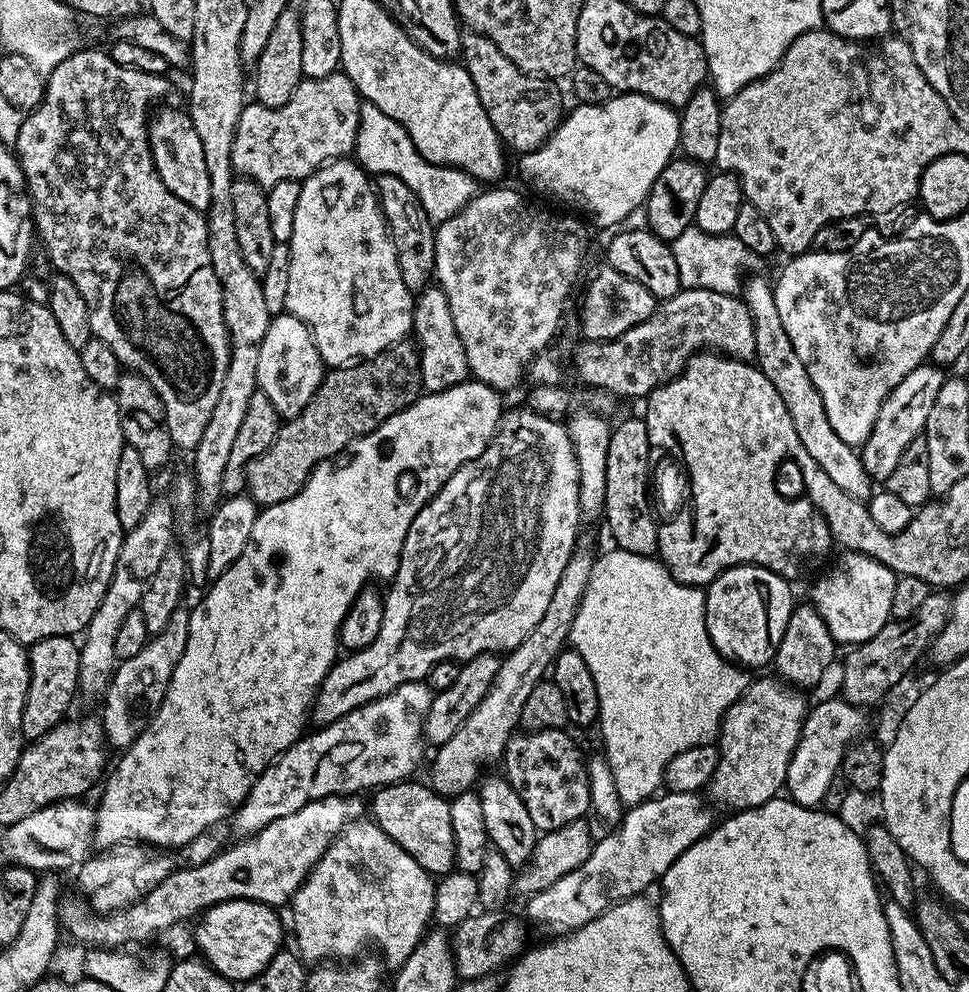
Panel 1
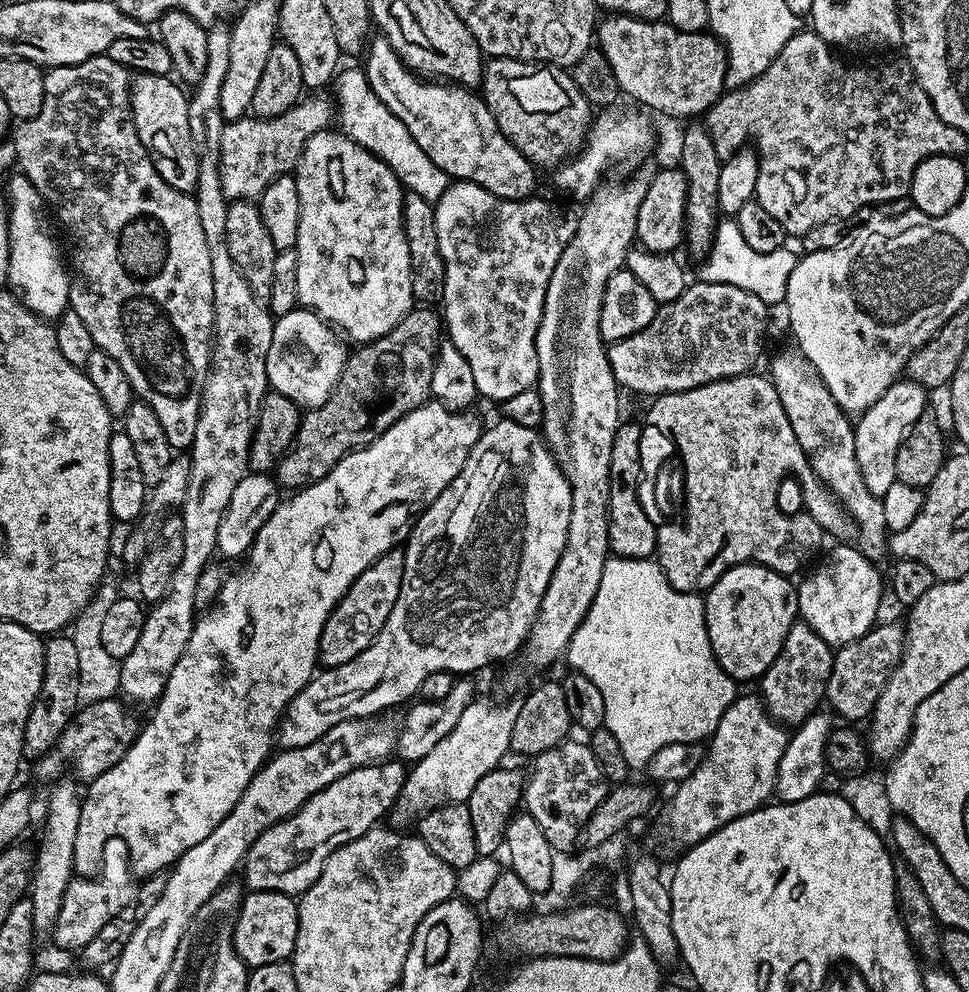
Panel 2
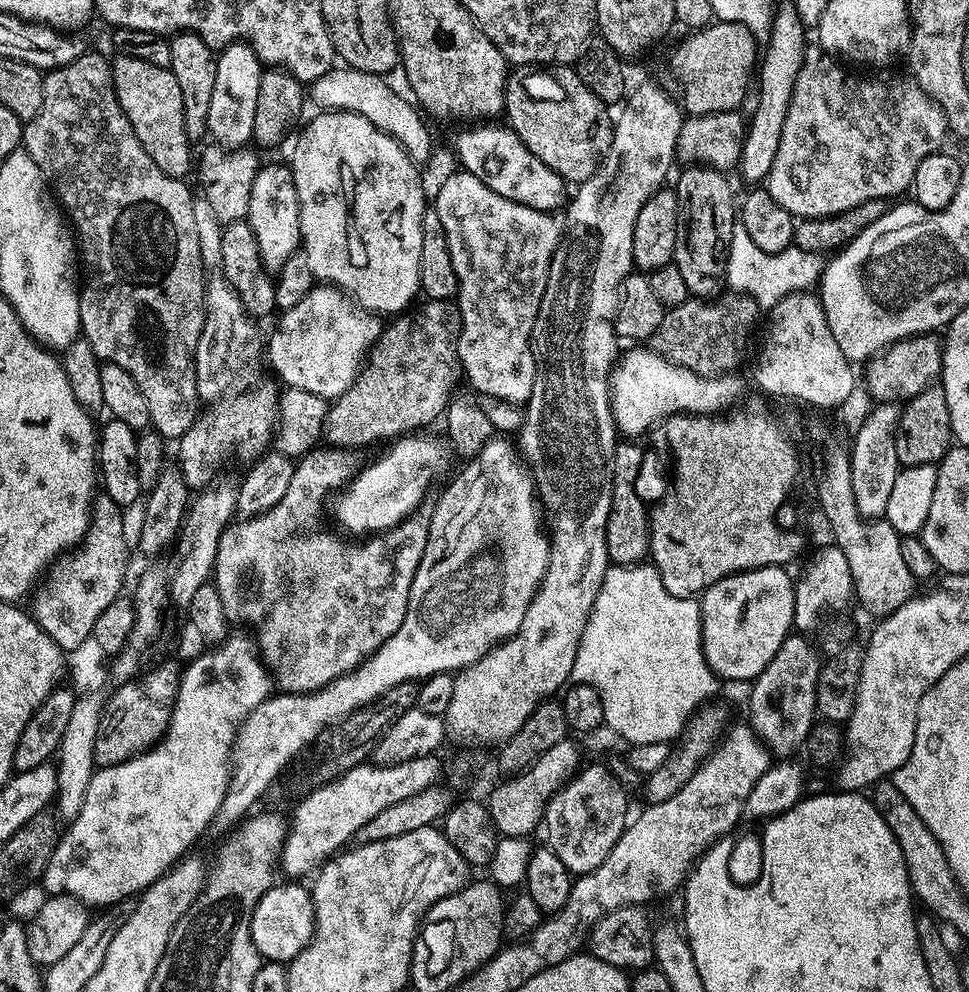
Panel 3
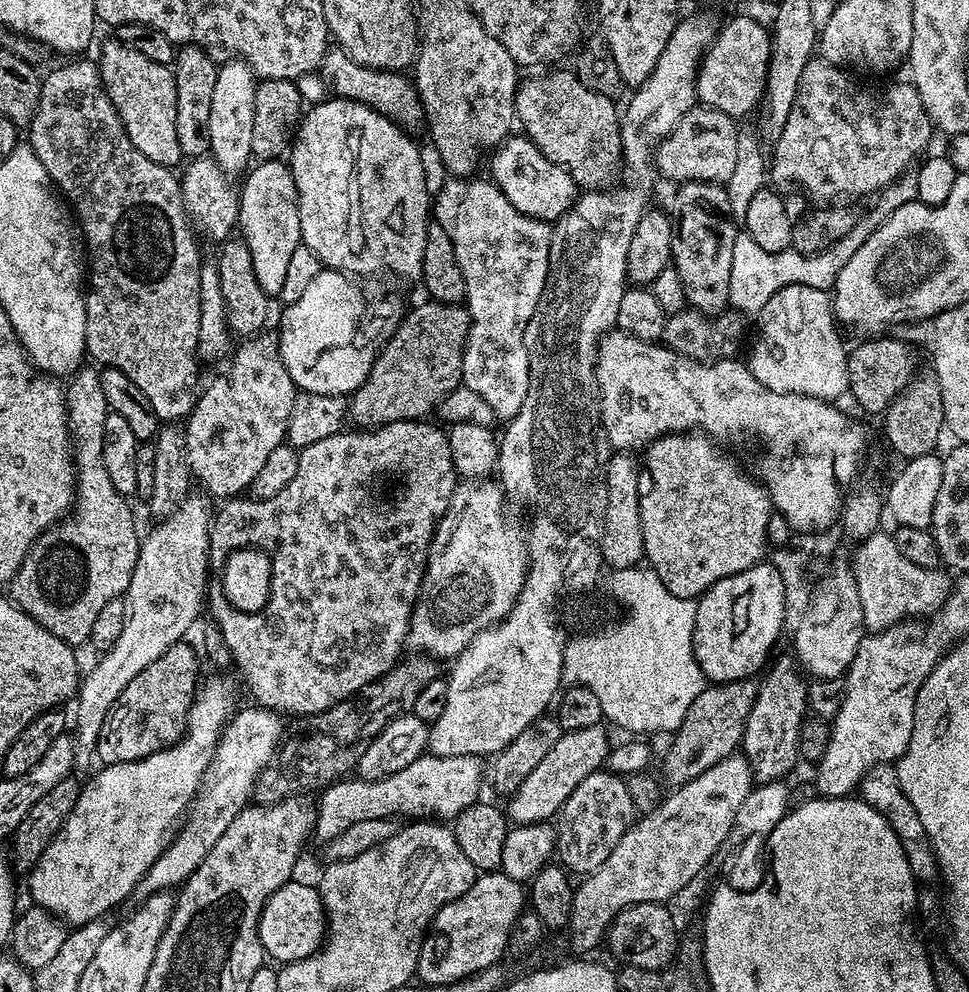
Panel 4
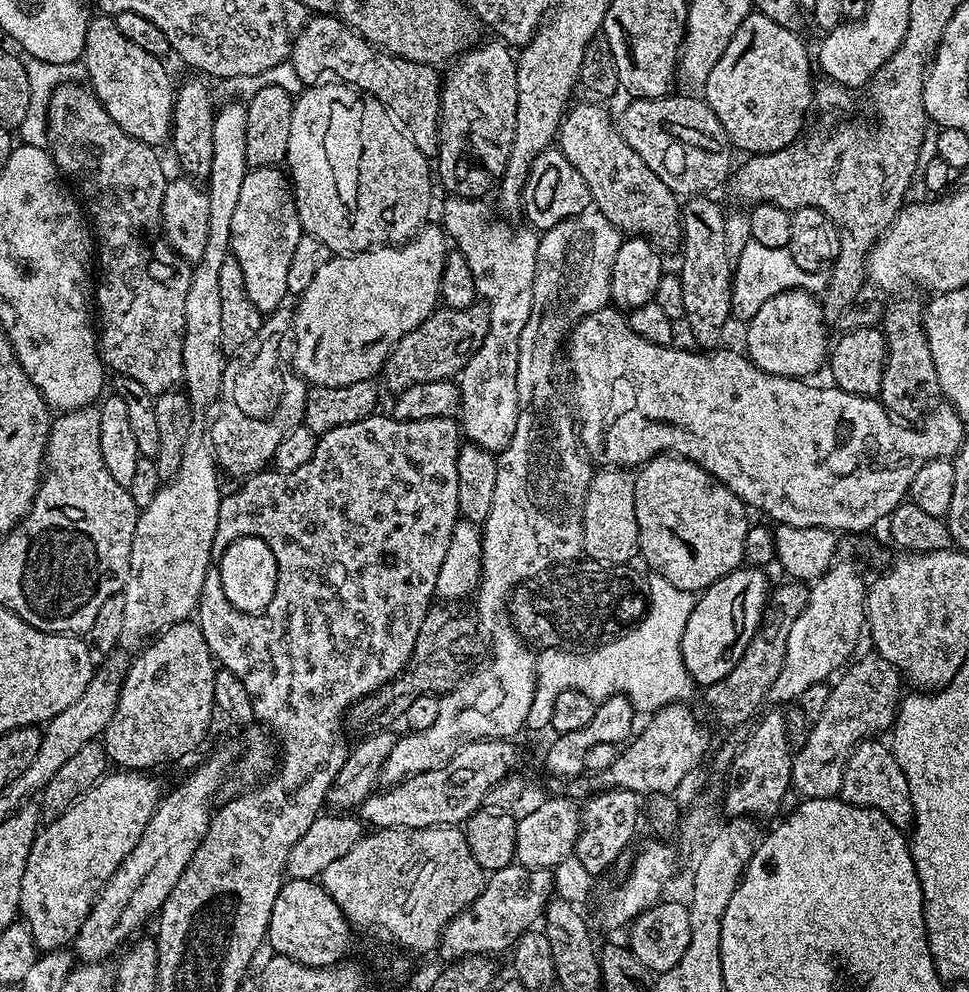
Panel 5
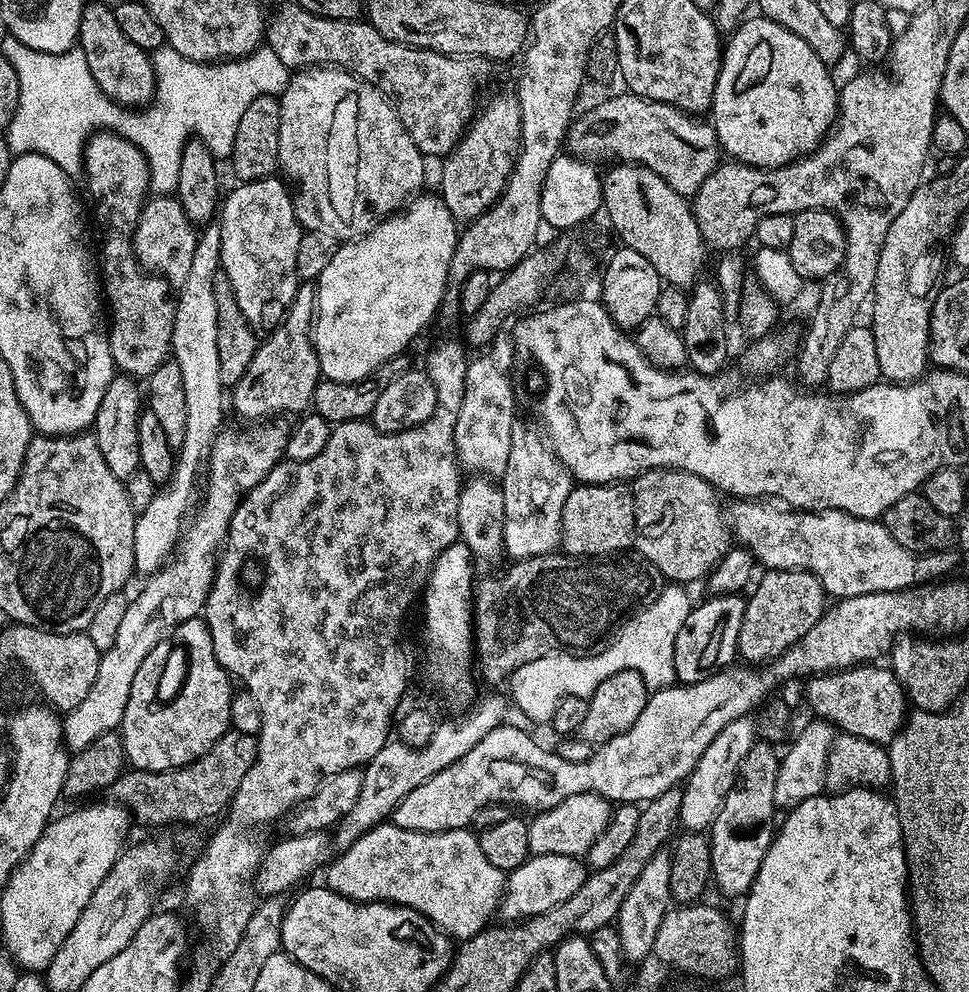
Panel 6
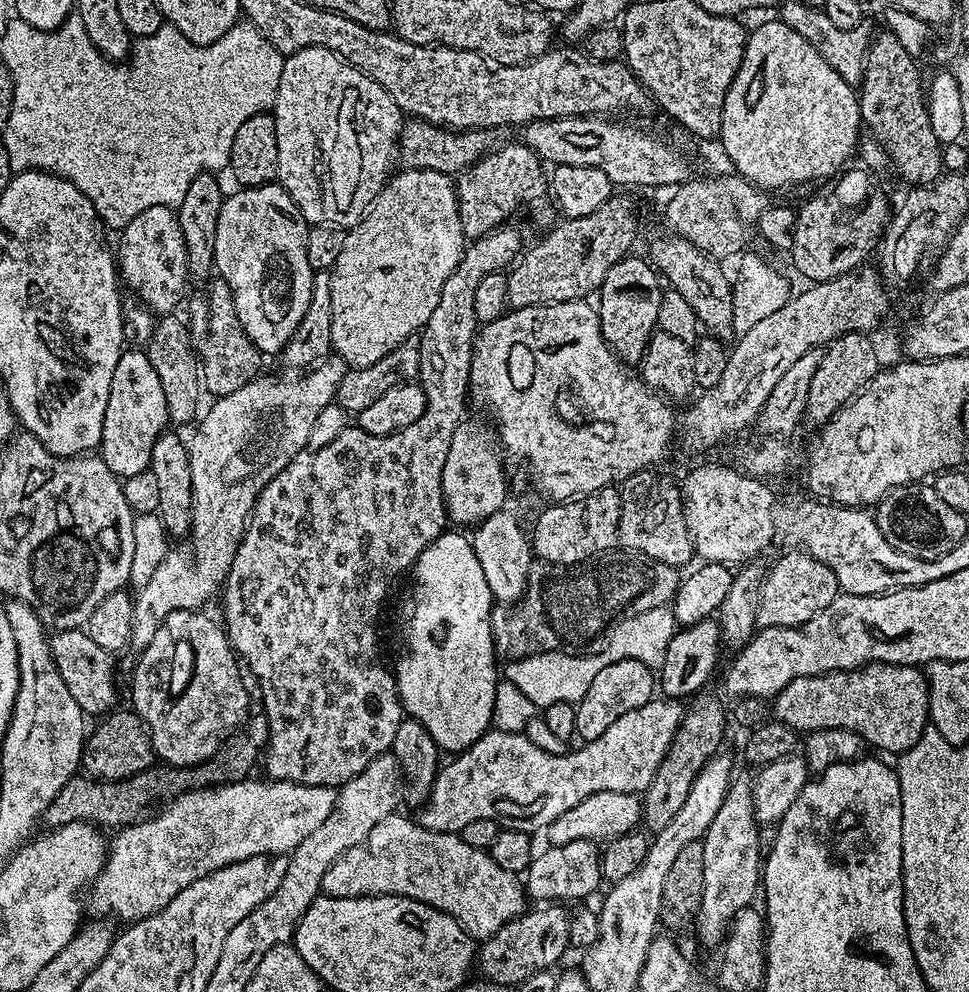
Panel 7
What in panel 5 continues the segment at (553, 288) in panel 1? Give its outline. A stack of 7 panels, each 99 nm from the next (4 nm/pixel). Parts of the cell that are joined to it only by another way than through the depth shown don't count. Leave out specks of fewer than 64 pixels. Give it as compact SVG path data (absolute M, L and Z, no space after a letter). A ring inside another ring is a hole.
M448 196L444 204L444 221L442 227L451 243L470 262L470 274L474 274L476 295L488 305L490 328L486 330L486 338L482 346L466 362L466 366L458 377L460 390L459 407L464 413L458 416L458 423L463 435L473 444L486 451L499 454L506 446L510 446L510 438L514 438L514 430L518 422L521 400L518 398L516 371L518 370L518 338L522 338L522 330L526 327L526 318L530 318L530 310L534 302L534 278L536 277L536 251L540 236L531 227L515 228L507 224L483 199L467 200L461 196Z

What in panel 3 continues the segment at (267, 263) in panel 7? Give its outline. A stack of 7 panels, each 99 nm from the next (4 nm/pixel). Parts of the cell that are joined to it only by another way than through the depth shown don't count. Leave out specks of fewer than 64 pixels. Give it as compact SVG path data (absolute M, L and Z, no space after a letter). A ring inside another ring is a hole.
M265 163L260 167L254 178L254 186L250 186L250 206L246 219L254 230L254 238L258 238L264 267L269 273L279 272L282 266L286 266L286 258L293 256L302 244L298 190L294 186L292 169L287 163Z

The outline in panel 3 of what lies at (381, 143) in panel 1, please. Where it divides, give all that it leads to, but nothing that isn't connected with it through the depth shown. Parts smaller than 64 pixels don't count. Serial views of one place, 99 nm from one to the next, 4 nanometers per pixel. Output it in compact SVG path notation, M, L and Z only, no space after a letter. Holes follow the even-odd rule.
M334 66L326 74L322 74L322 78L311 81L310 100L311 103L313 100L318 106L317 109L320 110L353 112L366 118L366 122L378 126L378 130L393 136L404 147L411 160L423 162L432 152L432 136L424 125L425 117L421 109L407 95L399 96L384 80L387 79L375 72L363 72L347 66Z

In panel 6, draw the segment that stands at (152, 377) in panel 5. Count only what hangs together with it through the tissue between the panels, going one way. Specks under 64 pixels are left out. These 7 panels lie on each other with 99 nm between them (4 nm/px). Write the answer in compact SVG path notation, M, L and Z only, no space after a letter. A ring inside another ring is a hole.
M101 130L92 133L84 145L82 172L88 175L88 192L96 199L96 220L104 231L102 296L110 313L107 334L112 362L121 373L147 378L169 359L176 313L172 285L164 277L149 272L136 257L132 245L140 209L150 196L152 171L138 146L116 132Z

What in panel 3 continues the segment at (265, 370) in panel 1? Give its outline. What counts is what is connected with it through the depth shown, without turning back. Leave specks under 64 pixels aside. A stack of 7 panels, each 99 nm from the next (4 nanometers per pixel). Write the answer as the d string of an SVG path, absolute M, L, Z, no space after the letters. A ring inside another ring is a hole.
M316 286L313 287L310 294L306 294L306 298L302 298L302 302L298 302L298 306L294 306L290 310L286 310L279 317L280 325L276 328L276 333L272 336L272 341L267 341L266 344L266 360L272 363L272 368L281 376L285 381L283 382L287 387L297 388L298 390L310 390L310 394L318 394L323 396L325 400L331 402L337 396L341 396L356 381L356 376L359 374L361 367L368 355L372 351L372 346L379 338L382 331L382 323L380 324L381 317L373 314L359 306L357 306L345 293L341 292L335 286Z

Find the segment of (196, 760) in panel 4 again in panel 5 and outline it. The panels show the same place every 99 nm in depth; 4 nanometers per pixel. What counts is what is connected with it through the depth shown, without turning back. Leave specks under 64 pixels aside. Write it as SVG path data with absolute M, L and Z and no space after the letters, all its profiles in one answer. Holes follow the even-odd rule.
M120 770L113 774L105 774L101 780L98 780L93 788L83 792L74 803L70 805L57 820L49 820L36 833L36 840L32 844L32 849L28 855L28 865L22 874L22 886L20 887L20 907L19 915L30 926L30 930L34 934L34 942L37 949L41 953L52 952L56 949L67 949L73 943L78 934L78 930L82 926L82 922L86 922L86 918L90 914L90 910L94 906L96 899L100 897L100 892L107 886L108 880L122 866L122 862L130 854L130 850L134 850L134 846L138 846L138 838L142 838L142 830L146 830L146 822L150 822L150 818L154 814L154 810L160 804L162 799L162 791L160 792L160 784L156 780L151 780L151 775L145 774L140 770Z

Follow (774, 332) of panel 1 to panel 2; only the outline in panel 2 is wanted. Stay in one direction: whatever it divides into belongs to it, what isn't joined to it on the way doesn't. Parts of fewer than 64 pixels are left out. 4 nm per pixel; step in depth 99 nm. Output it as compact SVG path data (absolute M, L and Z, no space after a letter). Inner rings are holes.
M791 351L780 352L773 358L770 379L774 390L778 390L778 398L782 398L782 410L786 410L790 426L794 426L795 447L808 455L814 474L818 474L822 483L836 495L836 501L852 517L861 554L871 562L880 562L886 556L889 538L886 513L882 511L881 497L870 494L866 482L862 482L858 458L854 454L856 429L853 421L849 413L843 412L838 402L834 402L834 394L826 390L826 382L822 382L818 370L814 370L814 366L801 352Z

